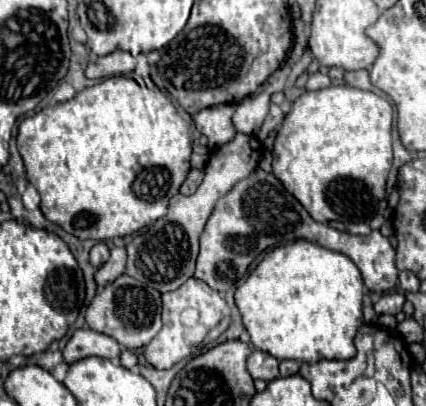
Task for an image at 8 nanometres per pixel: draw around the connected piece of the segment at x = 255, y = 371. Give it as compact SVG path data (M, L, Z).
M252 350L248 356L248 372L252 378L270 382L270 380L278 378L278 360L274 356L270 356L268 352Z

